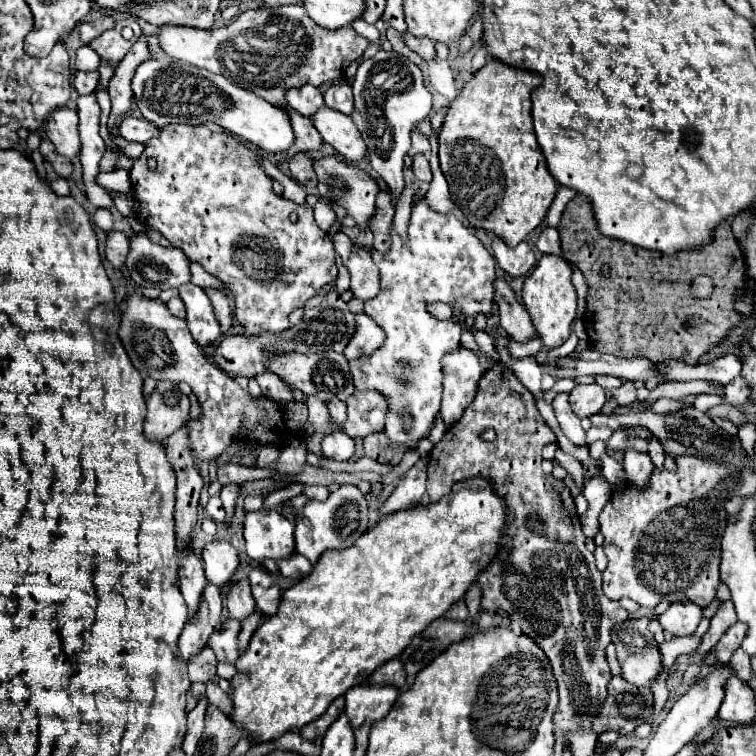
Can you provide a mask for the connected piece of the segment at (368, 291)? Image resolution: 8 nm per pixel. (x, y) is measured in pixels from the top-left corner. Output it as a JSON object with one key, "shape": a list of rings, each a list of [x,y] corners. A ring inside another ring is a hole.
{"shape":[[[353,245],[353,251],[347,259],[347,271],[351,275],[351,291],[357,299],[373,299],[379,291],[379,271],[371,259],[371,253],[365,247]]]}

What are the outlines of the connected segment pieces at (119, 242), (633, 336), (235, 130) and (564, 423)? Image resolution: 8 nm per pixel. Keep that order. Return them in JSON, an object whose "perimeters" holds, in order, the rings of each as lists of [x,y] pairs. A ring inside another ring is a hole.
{"perimeters":[[[[107,233],[107,245],[105,245],[105,257],[115,267],[121,269],[125,263],[125,255],[129,253],[129,241],[123,233]]],[[[577,195],[573,201],[567,203],[563,217],[559,221],[559,235],[561,235],[561,249],[563,257],[575,263],[587,279],[589,293],[587,293],[587,311],[585,311],[585,331],[589,335],[591,347],[599,353],[609,353],[621,359],[631,357],[645,357],[649,361],[683,361],[689,365],[699,363],[699,357],[711,351],[727,333],[729,329],[741,321],[741,317],[733,311],[733,299],[741,293],[745,285],[745,259],[739,241],[733,237],[729,221],[721,221],[713,229],[713,241],[705,247],[679,251],[675,255],[665,255],[659,251],[649,251],[625,243],[621,239],[611,239],[601,235],[595,223],[593,207],[587,197]],[[609,263],[609,277],[603,277],[603,265]],[[707,275],[713,281],[713,293],[709,299],[697,299],[691,295],[689,287],[695,277]]],[[[151,57],[143,61],[135,69],[131,89],[143,119],[159,129],[171,123],[203,125],[207,121],[215,121],[231,135],[247,139],[265,153],[285,153],[293,145],[293,129],[285,111],[255,93],[229,83],[229,79],[223,75],[209,73],[185,61],[169,57]]],[[[557,393],[553,399],[553,411],[557,417],[557,423],[561,427],[561,431],[575,443],[575,445],[583,445],[585,441],[585,431],[581,429],[581,421],[577,419],[577,415],[573,415],[569,401],[567,401],[567,393]]]]}

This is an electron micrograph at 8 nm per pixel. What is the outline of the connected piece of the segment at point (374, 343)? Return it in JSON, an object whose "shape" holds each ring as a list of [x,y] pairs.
{"shape":[[[365,311],[355,313],[355,333],[351,337],[351,341],[347,343],[343,355],[351,361],[357,359],[361,355],[371,355],[377,347],[381,347],[381,343],[385,341],[385,333],[381,331],[381,327],[377,327],[377,323],[373,319],[369,319],[369,315],[365,315]]]}

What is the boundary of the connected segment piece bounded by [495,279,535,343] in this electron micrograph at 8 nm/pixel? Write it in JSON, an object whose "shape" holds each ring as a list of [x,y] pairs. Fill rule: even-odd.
{"shape":[[[497,279],[495,283],[495,301],[499,305],[499,317],[501,317],[499,325],[507,331],[507,335],[519,343],[531,341],[535,337],[535,331],[529,313],[525,311],[525,307],[521,307],[513,289],[503,279]]]}

